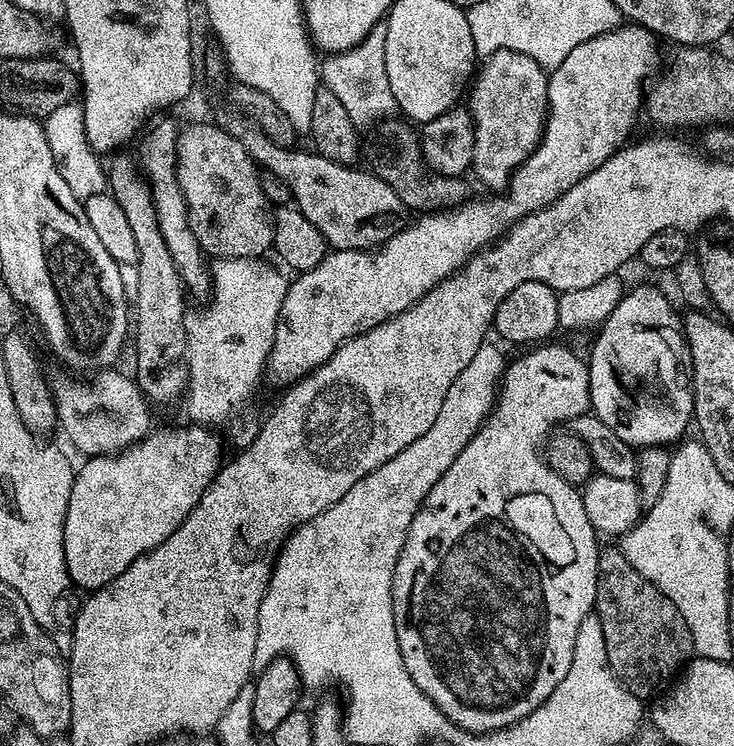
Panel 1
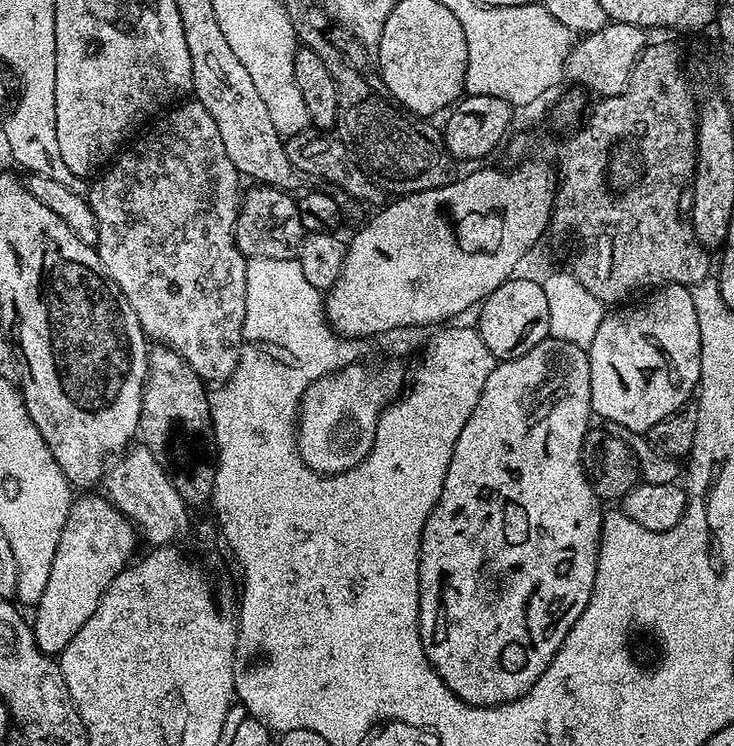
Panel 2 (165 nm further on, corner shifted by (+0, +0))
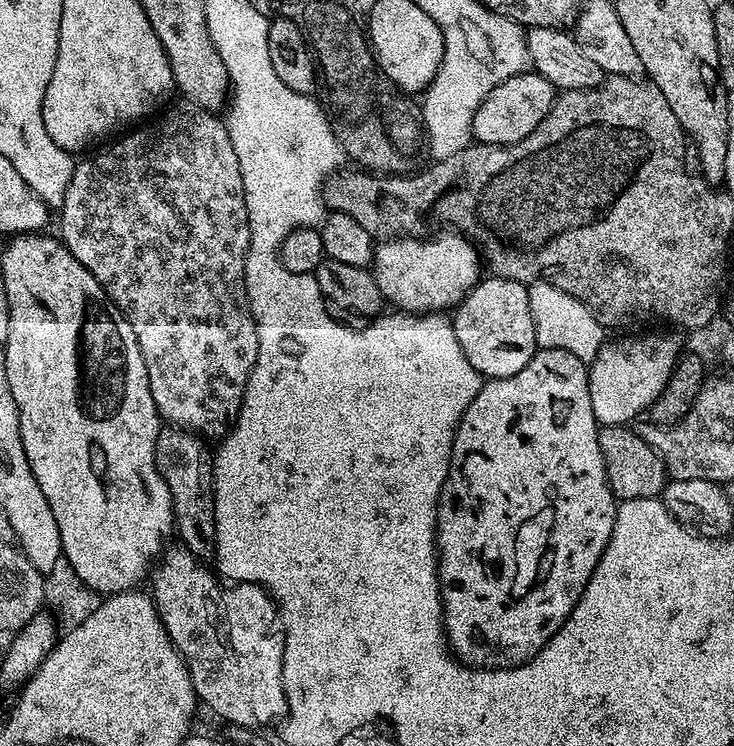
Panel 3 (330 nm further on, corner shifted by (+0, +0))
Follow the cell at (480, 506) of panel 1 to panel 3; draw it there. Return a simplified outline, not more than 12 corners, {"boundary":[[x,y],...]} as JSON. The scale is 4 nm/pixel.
{"boundary":[[585,361],[468,404],[436,505],[444,635],[510,668],[614,530]]}

